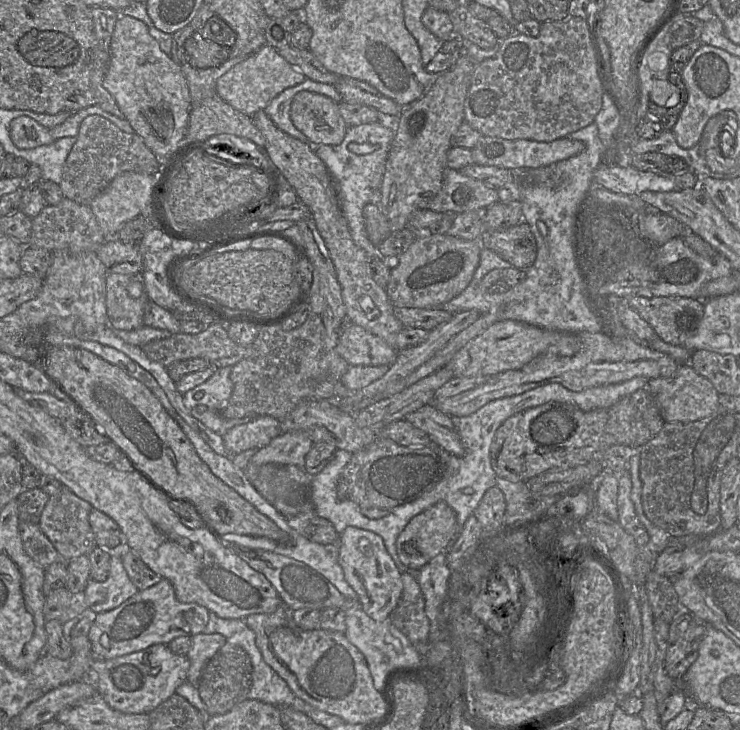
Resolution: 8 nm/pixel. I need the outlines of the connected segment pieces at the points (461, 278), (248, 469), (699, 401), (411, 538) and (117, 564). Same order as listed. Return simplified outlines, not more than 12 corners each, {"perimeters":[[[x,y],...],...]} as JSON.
{"perimeters":[[[419,233],[391,269],[396,307],[435,309],[473,279],[482,245]],[[303,432],[280,433],[244,468],[252,483],[264,464],[304,468],[313,441]],[[690,364],[648,381],[665,423],[689,423],[720,407],[713,384]],[[439,501],[396,539],[404,566],[420,569],[457,534],[454,510]],[[112,552],[108,577],[90,578],[87,607],[98,614],[119,607],[139,591]]]}

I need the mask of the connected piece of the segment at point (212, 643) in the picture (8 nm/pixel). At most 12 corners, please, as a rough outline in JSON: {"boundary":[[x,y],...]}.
{"boundary":[[218,633],[192,636],[187,682],[198,687],[205,665],[226,642]]}

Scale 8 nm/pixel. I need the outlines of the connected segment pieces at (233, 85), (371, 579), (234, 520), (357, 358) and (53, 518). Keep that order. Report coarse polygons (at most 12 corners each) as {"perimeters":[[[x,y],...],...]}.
{"perimeters":[[[268,44],[216,81],[252,116],[304,74]],[[348,526],[337,561],[361,609],[388,619],[401,573],[376,533]],[[77,347],[46,375],[216,533],[289,535],[212,473],[160,400]],[[349,321],[336,351],[350,366],[390,366],[385,341]],[[64,485],[38,525],[62,560],[97,547],[93,506]]]}

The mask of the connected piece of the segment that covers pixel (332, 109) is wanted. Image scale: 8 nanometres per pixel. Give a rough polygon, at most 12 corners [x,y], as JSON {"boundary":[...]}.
{"boundary":[[306,90],[290,118],[309,141],[339,145],[348,127],[337,102]]}

